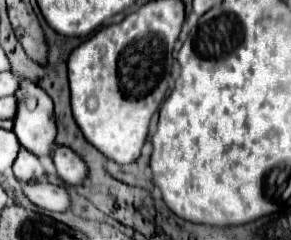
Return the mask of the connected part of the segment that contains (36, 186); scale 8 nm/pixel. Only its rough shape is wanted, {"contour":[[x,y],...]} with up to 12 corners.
{"contour":[[46,180],[22,182],[22,192],[44,210],[64,212],[70,198],[64,186]]}

